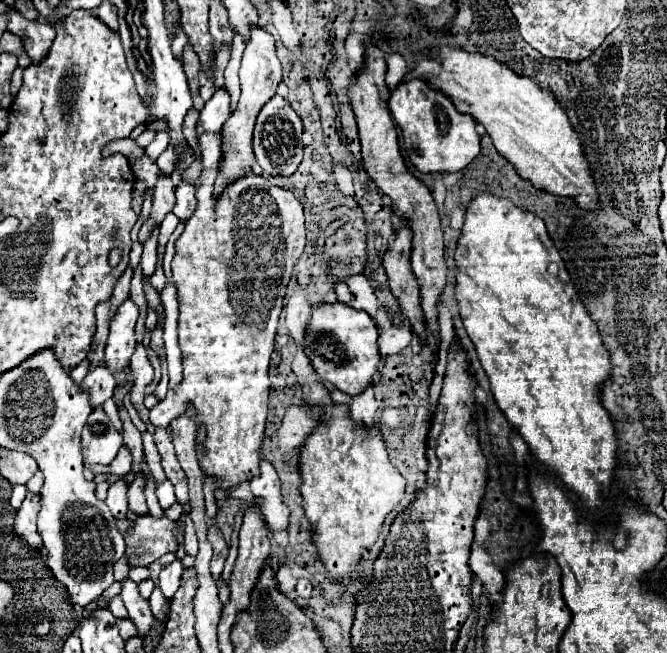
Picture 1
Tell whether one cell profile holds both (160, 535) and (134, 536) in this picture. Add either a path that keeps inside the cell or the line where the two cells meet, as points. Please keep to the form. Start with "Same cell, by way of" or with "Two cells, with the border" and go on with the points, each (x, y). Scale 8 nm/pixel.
Same cell, by way of (147, 533)

